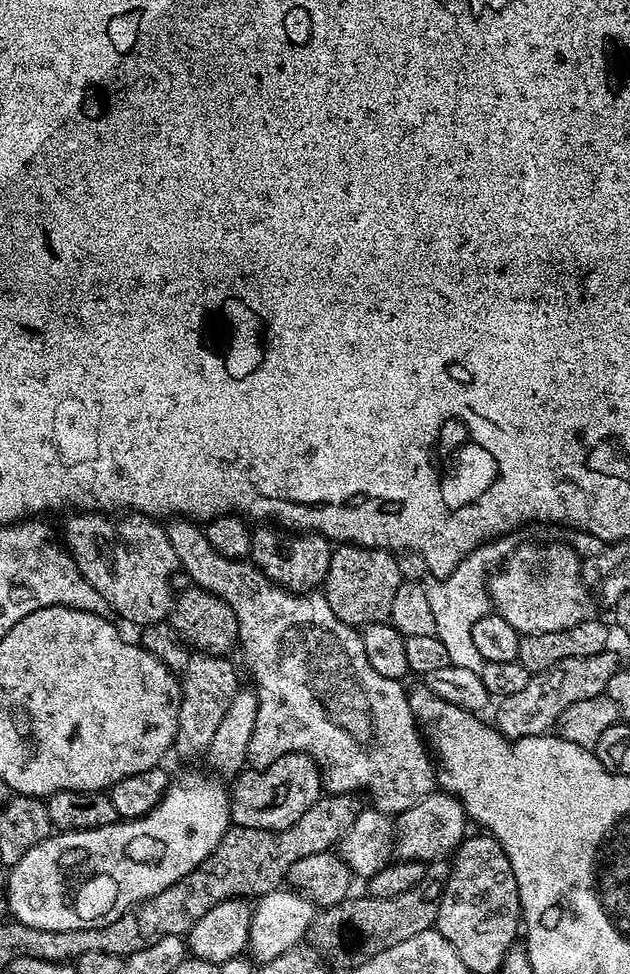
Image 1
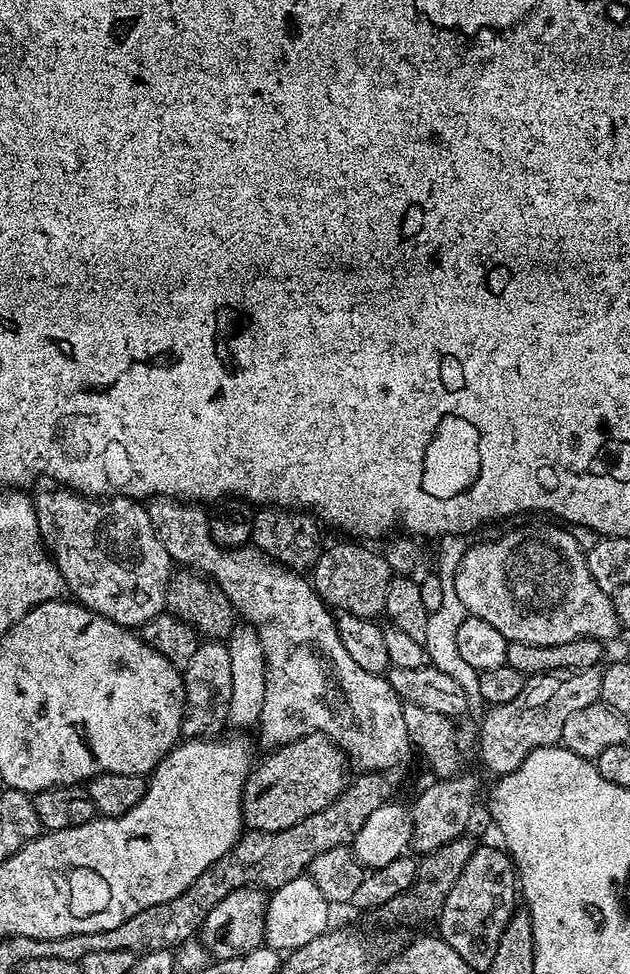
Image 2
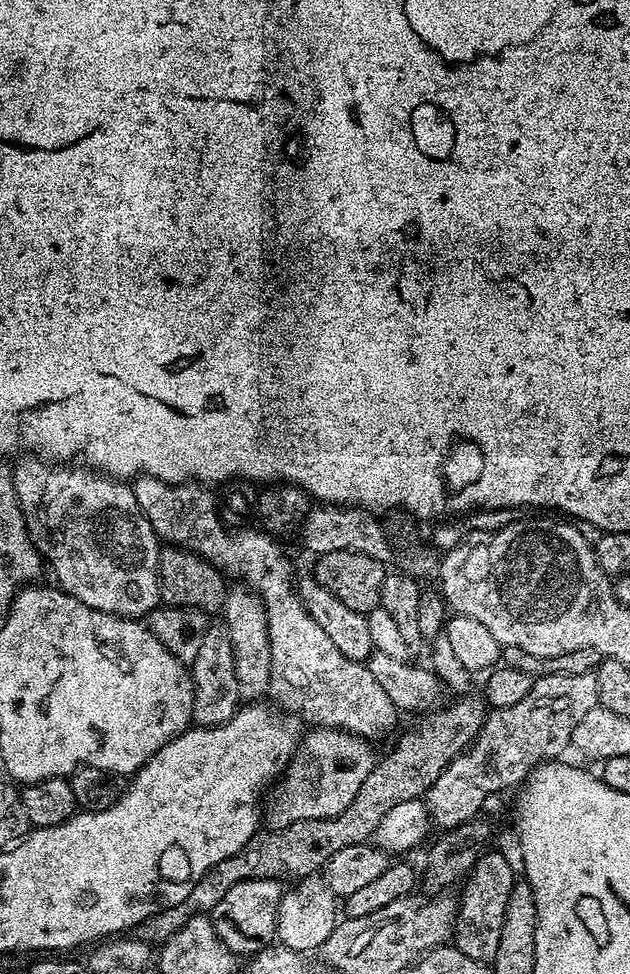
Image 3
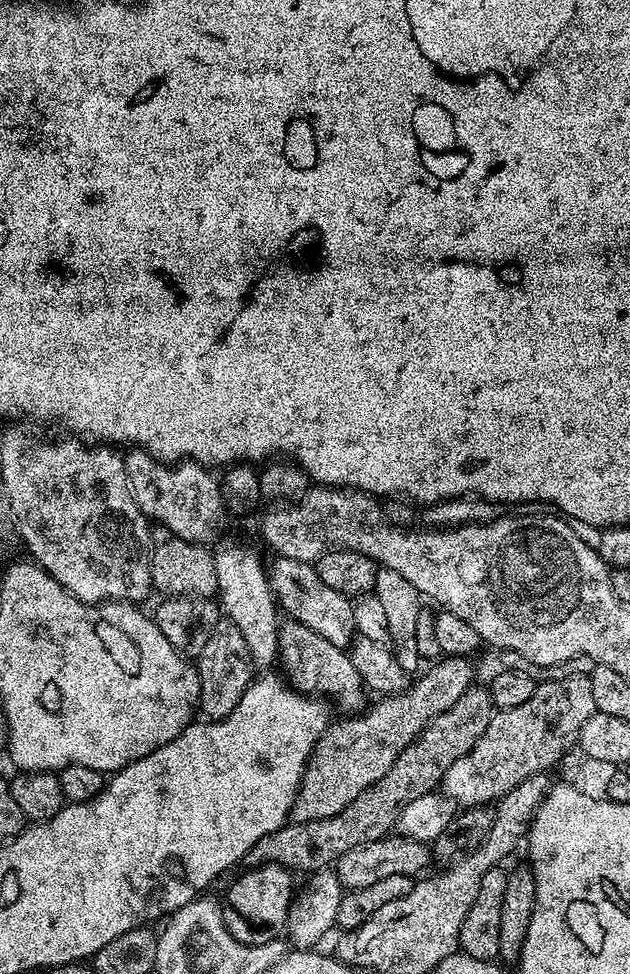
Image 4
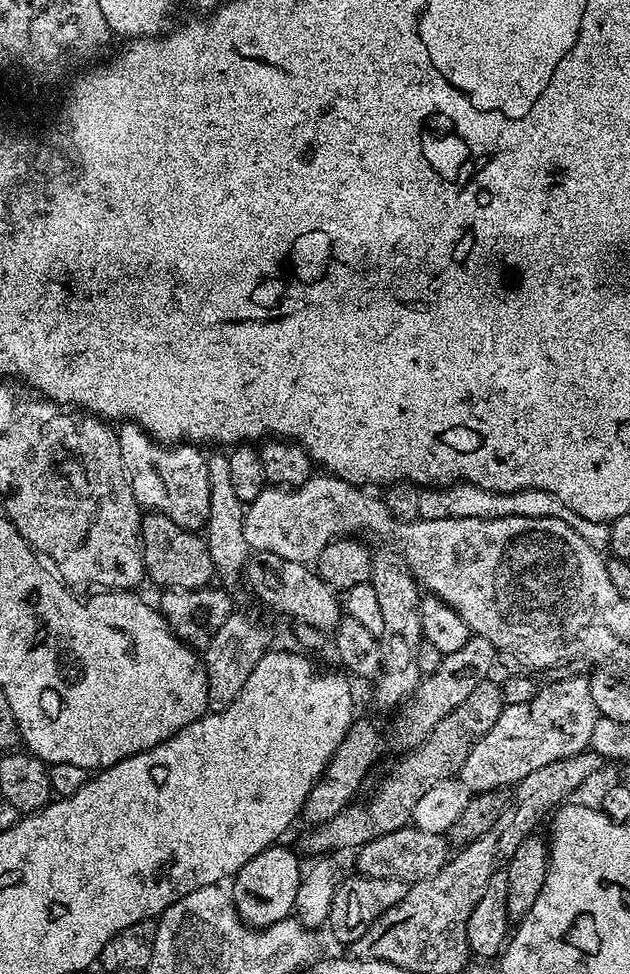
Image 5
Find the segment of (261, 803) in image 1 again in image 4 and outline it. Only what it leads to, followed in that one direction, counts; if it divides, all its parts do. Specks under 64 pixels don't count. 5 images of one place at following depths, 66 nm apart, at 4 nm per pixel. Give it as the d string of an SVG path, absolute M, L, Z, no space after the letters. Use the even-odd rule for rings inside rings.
M444 656L439 662L429 667L432 669L425 676L417 675L404 692L385 695L376 700L378 702L372 709L369 707L359 714L349 715L344 718L348 720L340 720L337 724L336 721L331 723L327 731L322 734L322 738L318 738L310 754L300 789L292 803L291 823L301 824L322 818L334 818L334 814L346 810L346 806L350 806L350 802L354 802L354 798L358 798L362 790L374 786L374 782L378 782L378 778L382 778L382 774L386 774L390 766L394 766L398 754L402 754L406 746L415 742L421 730L431 720L441 716L446 710L450 710L450 706L454 706L454 702L458 702L458 698L462 698L462 694L466 694L466 690L473 687L475 680L472 679L475 678L476 672L472 669L472 662L466 656Z

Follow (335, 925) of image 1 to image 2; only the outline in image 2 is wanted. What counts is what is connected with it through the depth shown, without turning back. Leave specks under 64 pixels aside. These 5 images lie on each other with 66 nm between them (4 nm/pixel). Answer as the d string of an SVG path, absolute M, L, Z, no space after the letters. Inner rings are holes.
M468 834L459 836L454 838L454 842L446 842L446 846L442 846L438 851L427 853L416 865L416 877L410 890L398 894L398 898L390 898L390 902L375 909L374 916L392 928L428 924L431 920L433 923L439 917L450 890L454 890L454 882L458 882L462 870L466 870L466 862L470 862L470 854L474 854L478 846L477 841L472 841L470 837L471 835Z

